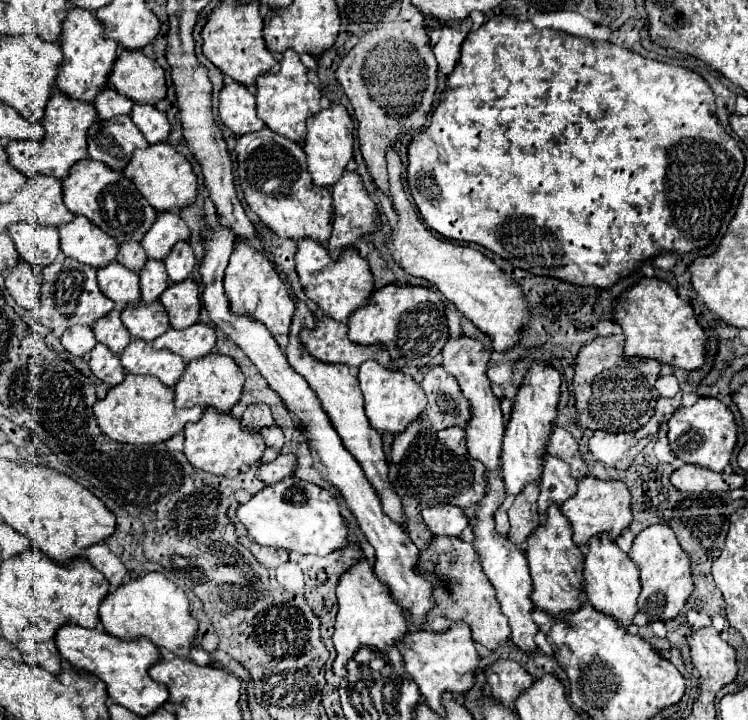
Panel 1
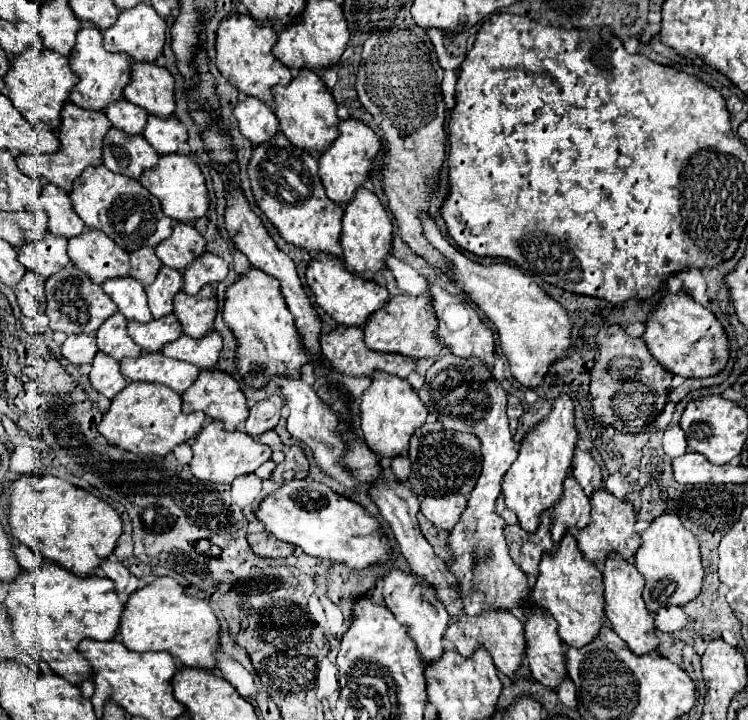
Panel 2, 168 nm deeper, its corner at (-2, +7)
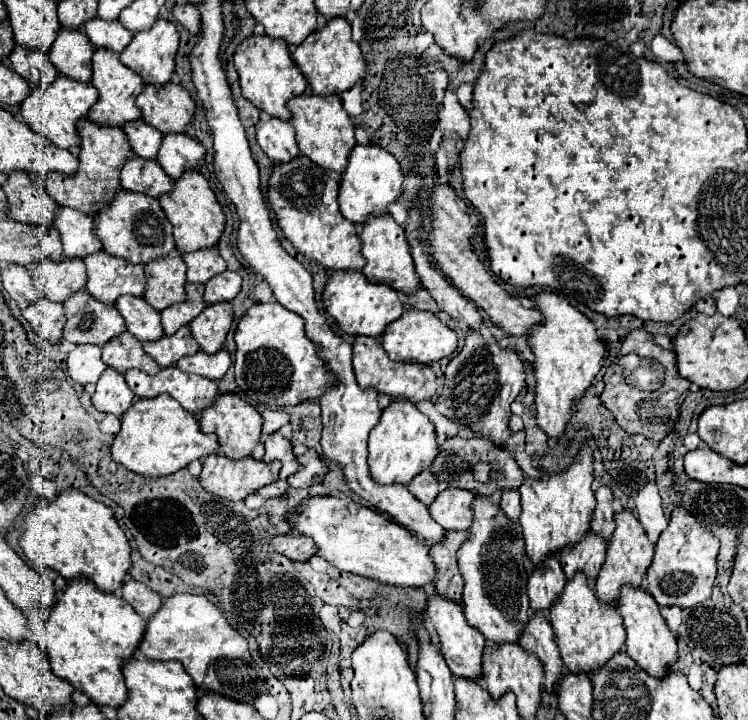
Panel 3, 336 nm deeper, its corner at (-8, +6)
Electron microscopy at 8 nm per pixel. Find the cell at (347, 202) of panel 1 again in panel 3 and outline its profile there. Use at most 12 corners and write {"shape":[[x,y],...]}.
{"shape":[[390,212],[368,216],[358,236],[376,284],[412,294],[420,278]]}

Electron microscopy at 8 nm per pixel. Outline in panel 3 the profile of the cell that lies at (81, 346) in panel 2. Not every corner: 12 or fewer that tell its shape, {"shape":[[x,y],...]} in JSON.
{"shape":[[80,344],[68,354],[68,374],[98,382],[106,364],[100,346]]}

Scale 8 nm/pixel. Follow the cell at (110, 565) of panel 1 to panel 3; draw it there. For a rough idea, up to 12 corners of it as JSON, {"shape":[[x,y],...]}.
{"shape":[[126,580],[122,598],[142,618],[152,618],[162,598],[142,582]]}

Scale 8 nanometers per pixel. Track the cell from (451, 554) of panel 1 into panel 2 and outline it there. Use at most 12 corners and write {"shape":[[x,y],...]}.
{"shape":[[512,613],[452,621],[444,637],[462,657],[484,647],[508,679],[526,651]]}

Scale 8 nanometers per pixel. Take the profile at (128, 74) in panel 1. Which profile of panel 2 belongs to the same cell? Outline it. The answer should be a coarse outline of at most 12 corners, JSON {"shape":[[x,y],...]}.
{"shape":[[132,63],[124,99],[148,115],[176,111],[174,77],[156,63]]}

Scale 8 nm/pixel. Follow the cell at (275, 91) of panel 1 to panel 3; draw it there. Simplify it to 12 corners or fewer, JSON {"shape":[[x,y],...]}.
{"shape":[[340,96],[288,102],[300,154],[344,172],[356,144]]}

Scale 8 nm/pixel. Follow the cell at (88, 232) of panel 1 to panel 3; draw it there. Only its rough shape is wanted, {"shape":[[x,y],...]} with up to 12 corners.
{"shape":[[84,256],[86,290],[114,304],[142,296],[144,266],[110,256]]}

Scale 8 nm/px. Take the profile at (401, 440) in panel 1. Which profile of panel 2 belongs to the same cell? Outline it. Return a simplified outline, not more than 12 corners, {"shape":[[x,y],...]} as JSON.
{"shape":[[396,457],[390,471],[396,481],[408,481],[410,459]]}

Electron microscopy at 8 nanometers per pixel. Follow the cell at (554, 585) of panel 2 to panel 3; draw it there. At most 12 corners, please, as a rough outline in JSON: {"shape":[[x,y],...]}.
{"shape":[[584,574],[550,606],[564,666],[592,672],[624,646],[616,604]]}

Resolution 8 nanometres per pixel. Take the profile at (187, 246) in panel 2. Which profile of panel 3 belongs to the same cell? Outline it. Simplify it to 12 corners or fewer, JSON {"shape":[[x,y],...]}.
{"shape":[[216,248],[182,254],[186,278],[204,284],[226,270]]}

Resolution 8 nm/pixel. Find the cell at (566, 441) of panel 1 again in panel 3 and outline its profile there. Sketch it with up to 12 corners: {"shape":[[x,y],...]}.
{"shape":[[608,486],[596,492],[592,530],[604,540],[614,532],[612,492]]}

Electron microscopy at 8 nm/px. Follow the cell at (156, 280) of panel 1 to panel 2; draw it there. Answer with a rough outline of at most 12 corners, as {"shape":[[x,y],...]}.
{"shape":[[164,265],[146,289],[154,319],[174,311],[182,273]]}

